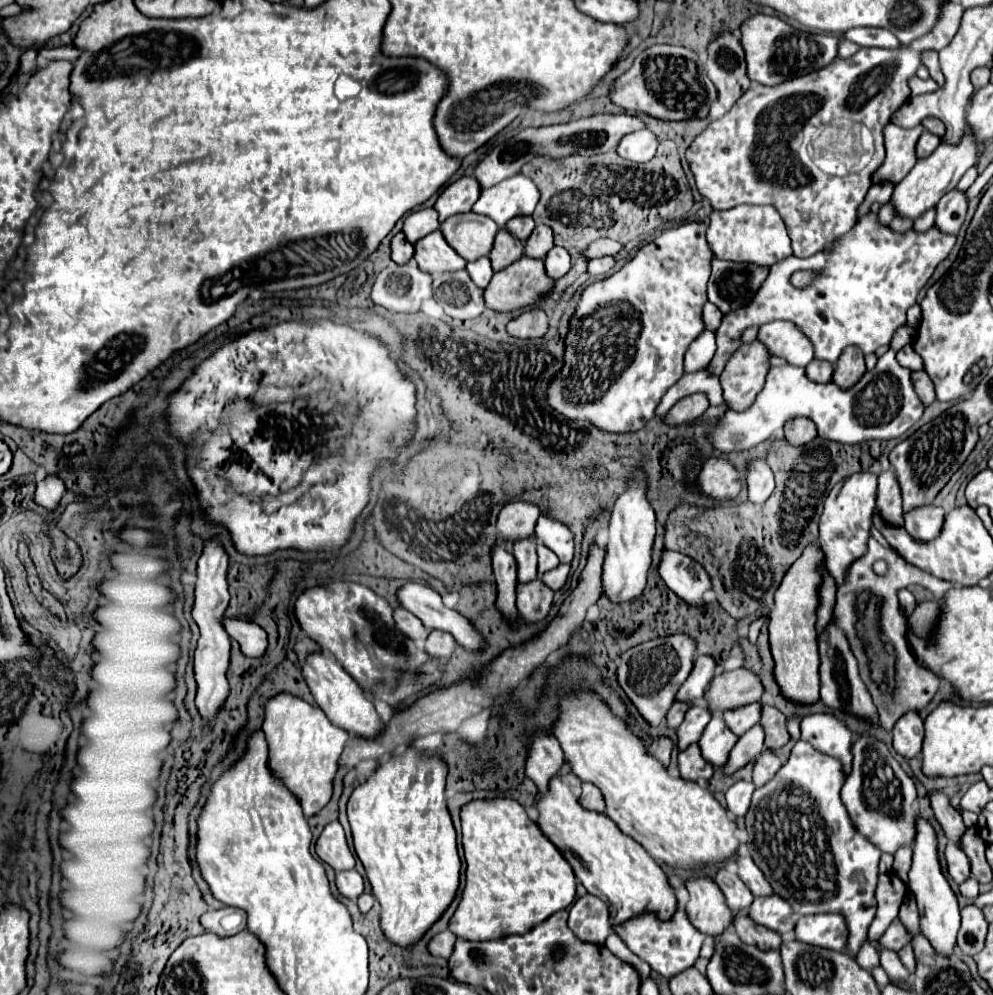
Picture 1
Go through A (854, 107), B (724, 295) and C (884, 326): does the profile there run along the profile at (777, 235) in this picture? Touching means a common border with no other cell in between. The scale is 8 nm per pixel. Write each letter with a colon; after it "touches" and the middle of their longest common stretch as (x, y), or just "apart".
A: touches (776, 210)
B: touches (740, 263)
C: touches (780, 261)

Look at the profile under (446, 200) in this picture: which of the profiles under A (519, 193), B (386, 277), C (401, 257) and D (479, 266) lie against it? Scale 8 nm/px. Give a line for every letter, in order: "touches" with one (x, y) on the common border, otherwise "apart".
A: touches (476, 199)
B: apart
C: apart
D: apart

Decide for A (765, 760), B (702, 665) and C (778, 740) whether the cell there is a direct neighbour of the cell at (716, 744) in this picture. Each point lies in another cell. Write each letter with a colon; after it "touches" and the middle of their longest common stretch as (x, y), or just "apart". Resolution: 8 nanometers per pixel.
A: apart
B: apart
C: apart

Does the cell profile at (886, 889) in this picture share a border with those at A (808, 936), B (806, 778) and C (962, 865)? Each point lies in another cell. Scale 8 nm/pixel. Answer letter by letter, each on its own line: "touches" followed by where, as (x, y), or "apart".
A: apart
B: touches (875, 908)
C: apart

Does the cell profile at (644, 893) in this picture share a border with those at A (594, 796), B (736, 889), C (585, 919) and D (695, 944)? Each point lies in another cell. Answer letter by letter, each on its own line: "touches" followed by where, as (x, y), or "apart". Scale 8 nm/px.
A: touches (587, 808)
B: apart
C: touches (604, 902)
D: touches (649, 911)

